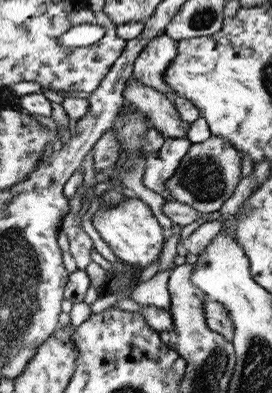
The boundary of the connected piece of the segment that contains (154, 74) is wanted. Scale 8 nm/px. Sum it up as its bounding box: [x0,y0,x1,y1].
[132,33,178,100]

